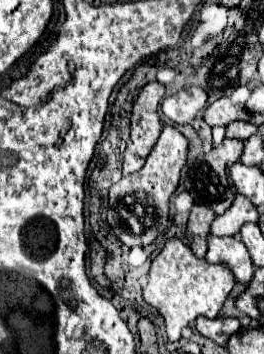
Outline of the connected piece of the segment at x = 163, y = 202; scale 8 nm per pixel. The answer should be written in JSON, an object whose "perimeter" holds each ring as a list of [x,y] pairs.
{"perimeter":[[[165,125],[159,141],[147,157],[145,167],[137,173],[131,173],[129,177],[123,177],[109,189],[107,221],[123,245],[145,247],[153,243],[159,233],[165,233],[169,229],[169,201],[179,187],[181,169],[187,163],[187,153],[187,139],[175,127]]]}

